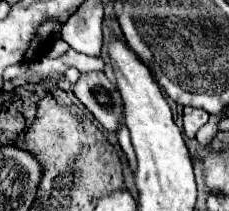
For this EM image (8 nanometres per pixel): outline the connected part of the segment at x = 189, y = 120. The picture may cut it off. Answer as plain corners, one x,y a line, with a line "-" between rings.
185,108
183,110
183,124
185,124
185,134
189,138
193,138
195,132
205,124
205,112
199,108

